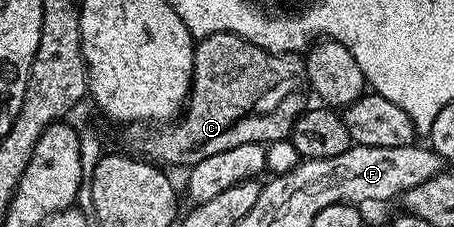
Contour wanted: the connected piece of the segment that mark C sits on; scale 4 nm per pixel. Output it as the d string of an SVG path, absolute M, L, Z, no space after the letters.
M215 33L202 37L192 54L192 87L182 116L175 123L165 124L165 129L159 131L148 129L149 126L144 123L129 124L127 128L132 132L132 138L127 144L134 141L168 141L168 159L163 164L168 167L191 167L210 155L230 151L230 147L242 147L242 143L282 141L291 134L294 123L306 108L304 89L306 93L304 63L299 56L267 53L236 33Z

